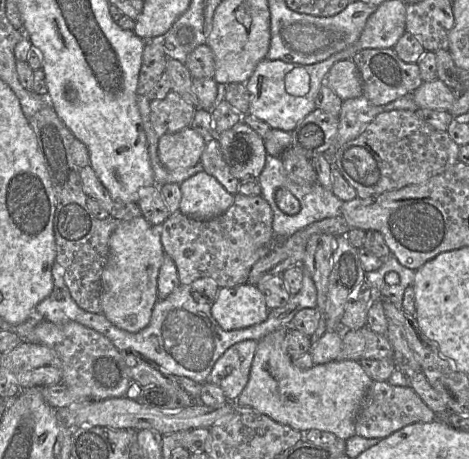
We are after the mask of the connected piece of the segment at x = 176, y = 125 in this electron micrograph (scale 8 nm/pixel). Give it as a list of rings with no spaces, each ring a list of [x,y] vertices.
[[[170,91],[164,99],[150,102],[150,119],[158,137],[190,127],[196,108]]]

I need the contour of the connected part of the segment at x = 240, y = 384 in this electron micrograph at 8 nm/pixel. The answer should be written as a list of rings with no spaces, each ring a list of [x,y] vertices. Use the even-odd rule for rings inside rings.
[[[244,340],[232,345],[212,368],[208,382],[220,387],[230,402],[237,400],[249,380],[257,344]]]

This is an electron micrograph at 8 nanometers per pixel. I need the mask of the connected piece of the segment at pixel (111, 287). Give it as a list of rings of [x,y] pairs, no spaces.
[[[142,215],[131,220],[120,221],[109,240],[109,256],[101,276],[101,313],[116,327],[137,333],[151,319],[157,302],[157,279],[164,258],[158,227],[151,225]]]

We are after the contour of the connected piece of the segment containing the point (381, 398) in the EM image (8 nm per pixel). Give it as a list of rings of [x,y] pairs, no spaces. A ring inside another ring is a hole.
[[[373,381],[366,393],[355,422],[355,435],[364,438],[383,439],[405,426],[414,423],[429,423],[436,420],[435,414],[410,386],[395,386],[388,381]]]

